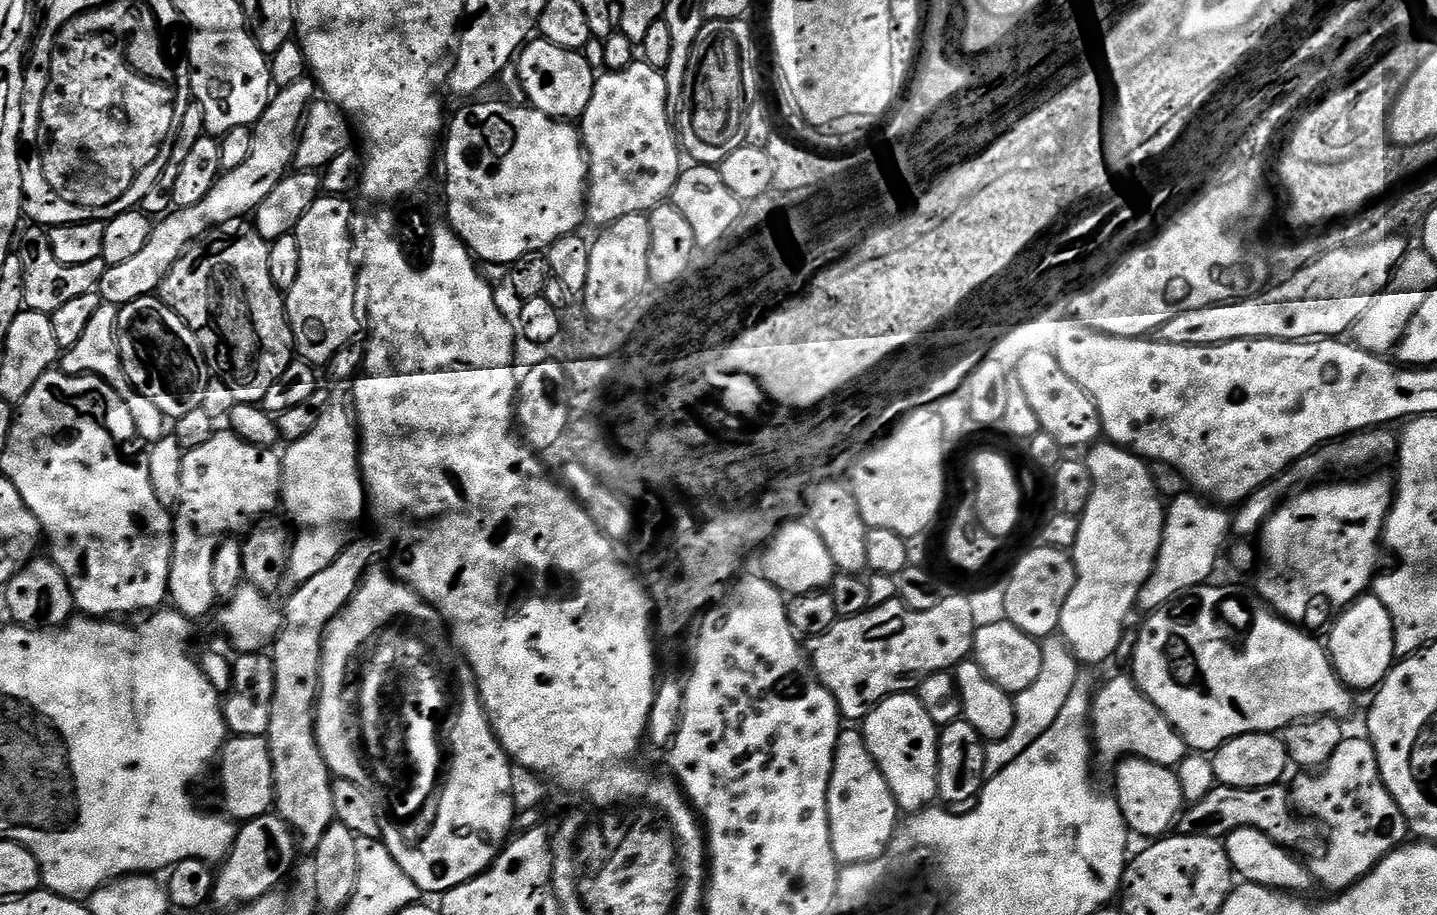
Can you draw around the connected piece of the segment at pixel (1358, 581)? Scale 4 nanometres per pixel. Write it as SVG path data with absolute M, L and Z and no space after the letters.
M1368 476L1365 480L1354 481L1353 484L1324 483L1305 487L1288 496L1264 521L1258 532L1258 564L1260 560L1261 568L1256 572L1256 595L1277 616L1308 630L1327 629L1337 614L1369 591L1381 567L1379 564L1384 519L1392 508L1394 495L1393 481L1384 476Z

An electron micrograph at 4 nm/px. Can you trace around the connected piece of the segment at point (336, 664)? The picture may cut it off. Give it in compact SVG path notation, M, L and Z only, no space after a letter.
M396 578L384 580L380 588L373 592L361 590L350 598L350 602L330 622L328 631L324 633L322 658L320 659L320 692L316 695L316 741L322 750L322 758L326 758L326 766L338 780L349 780L354 786L368 784L364 780L364 772L360 772L360 760L356 760L356 752L352 752L352 744L348 744L348 728L344 728L344 704L340 704L340 683L344 680L344 660L352 656L352 648L380 624L380 620L388 620L392 612L396 612L396 588L401 581Z

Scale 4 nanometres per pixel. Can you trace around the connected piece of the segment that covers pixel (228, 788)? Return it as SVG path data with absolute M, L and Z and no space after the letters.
M232 736L218 757L220 764L220 796L224 799L223 811L233 821L247 822L267 816L276 803L274 766L270 758L267 736Z

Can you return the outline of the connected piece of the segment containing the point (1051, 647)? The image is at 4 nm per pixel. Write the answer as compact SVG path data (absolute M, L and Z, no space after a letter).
M1045 639L1040 644L1040 653L1042 654L1042 670L1038 670L1038 678L1034 678L1034 682L1030 682L1026 690L1015 693L1014 730L1010 730L1010 734L1006 734L1004 740L997 740L987 745L984 753L986 758L984 771L989 777L999 774L1007 764L1014 762L1014 758L1018 758L1018 754L1022 754L1034 741L1042 738L1042 734L1046 734L1050 726L1054 726L1054 718L1058 718L1058 713L1062 710L1062 705L1074 686L1078 675L1078 661L1063 639Z

